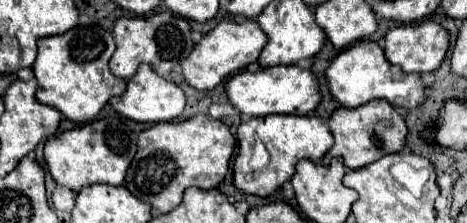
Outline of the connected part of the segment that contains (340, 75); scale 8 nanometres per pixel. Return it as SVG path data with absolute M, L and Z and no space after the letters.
M360 41L352 47L344 49L342 53L338 53L330 61L328 69L324 71L324 79L328 83L332 99L348 109L360 107L360 105L374 101L374 99L386 99L394 107L414 109L426 97L426 89L420 81L420 75L416 75L416 73L408 75L400 67L390 65L384 57L384 51L374 41Z

